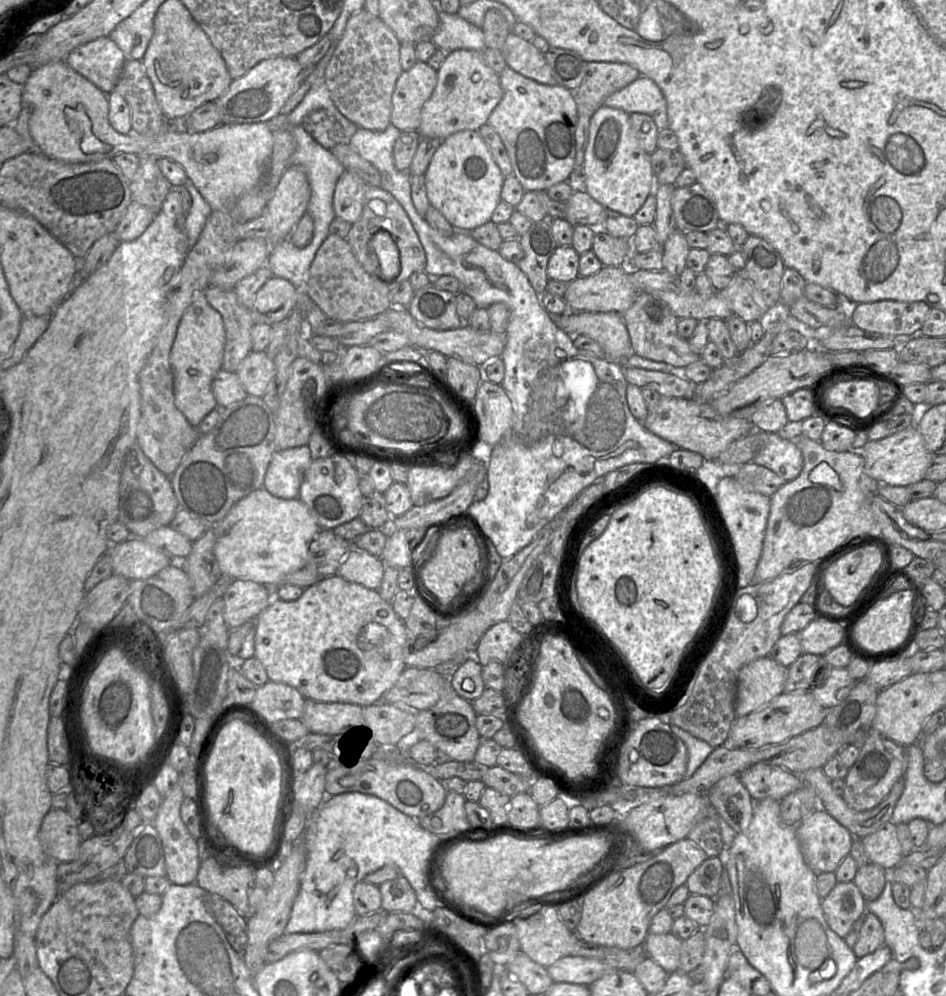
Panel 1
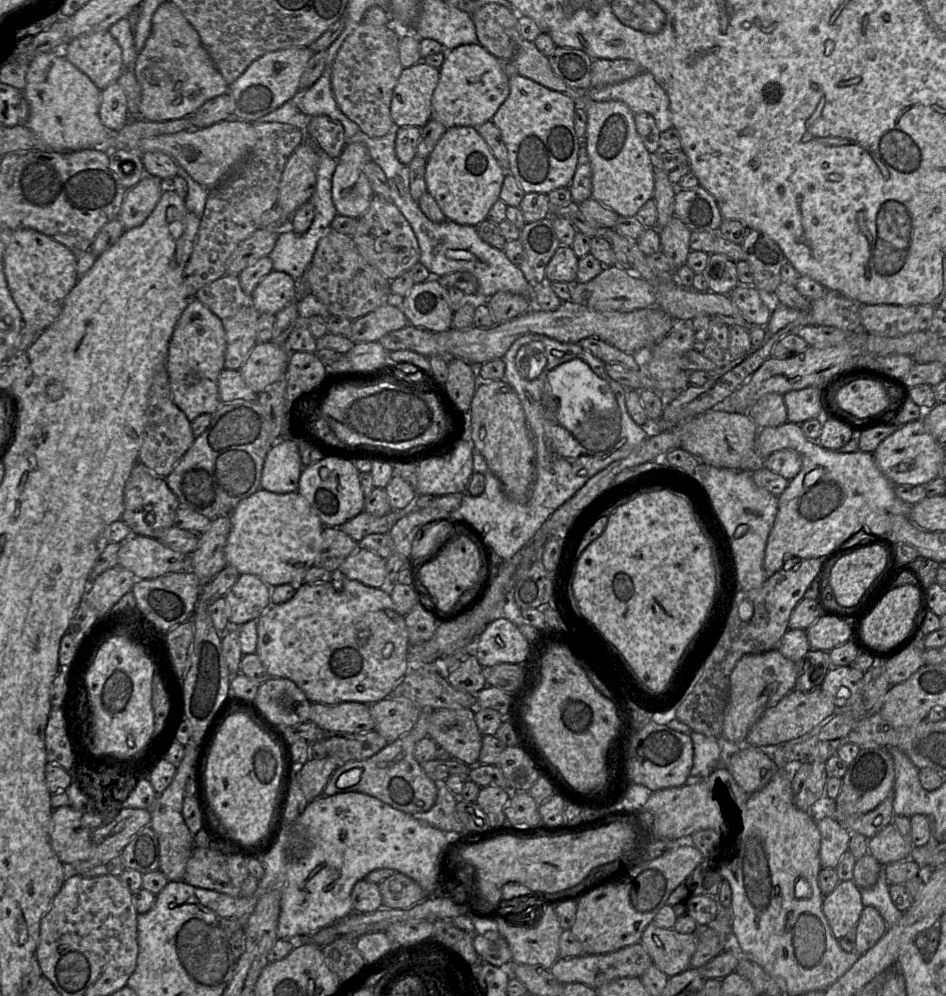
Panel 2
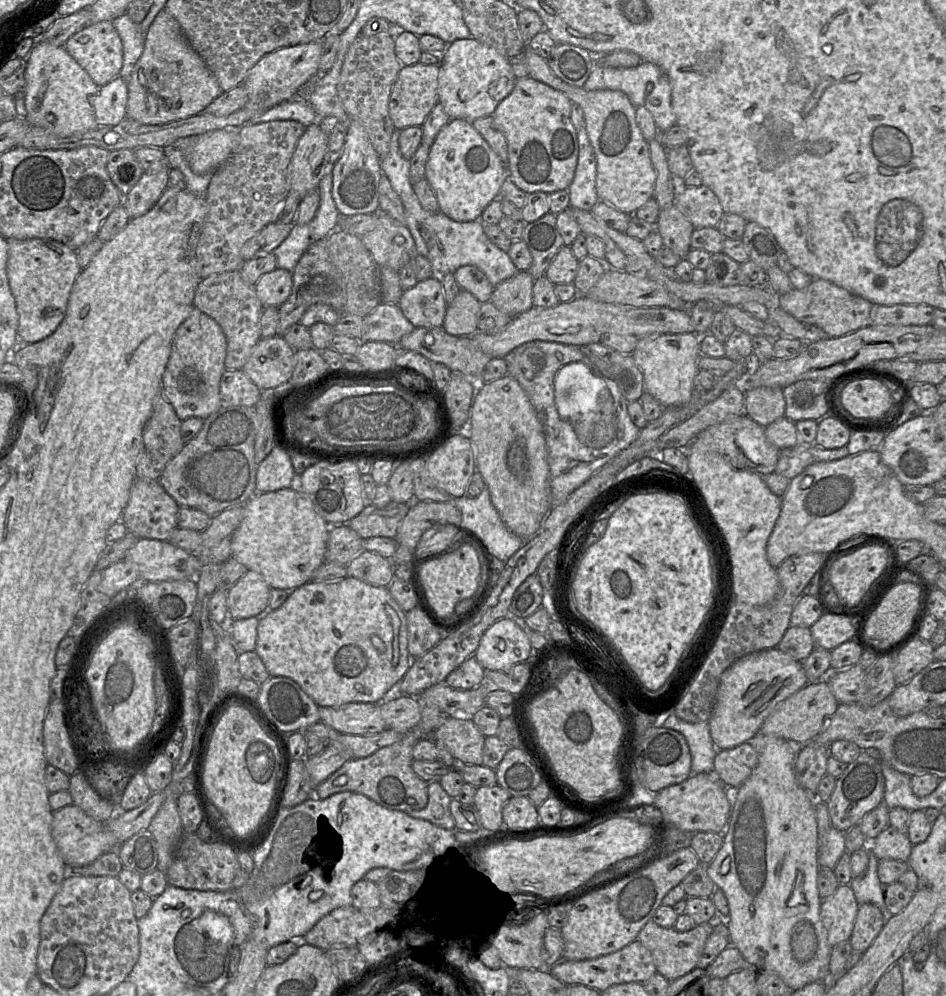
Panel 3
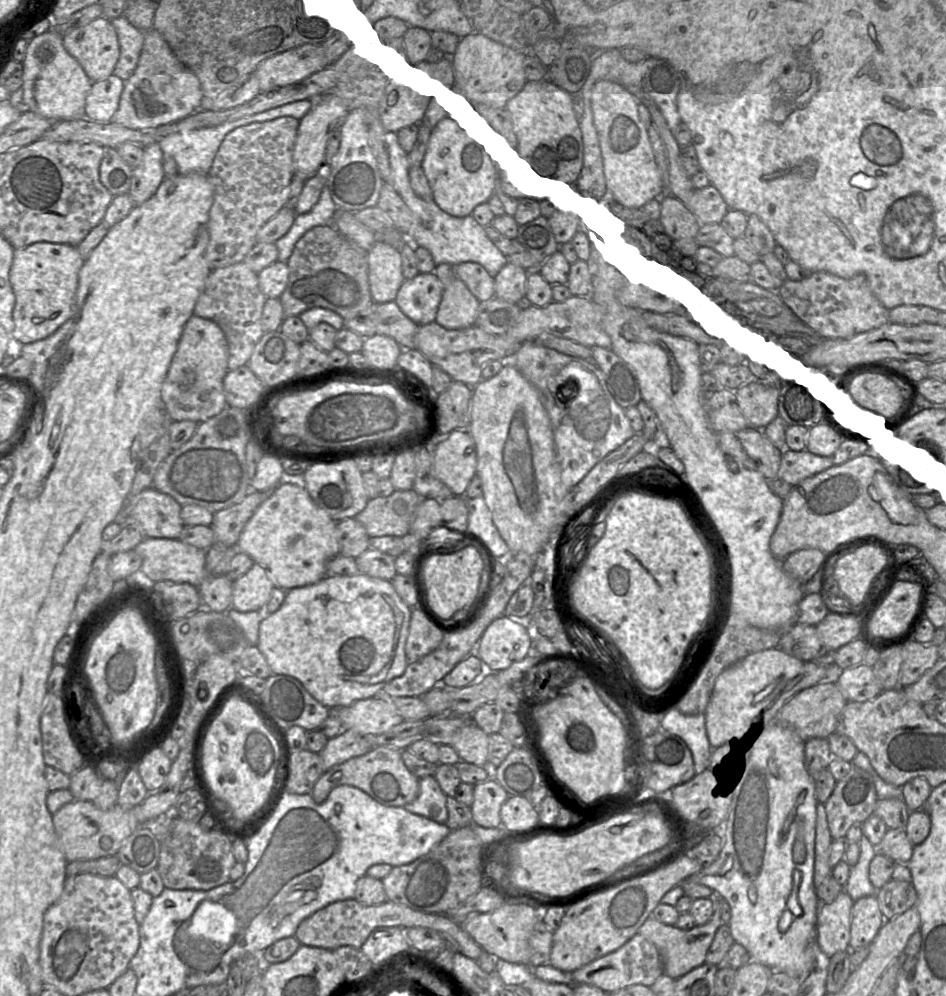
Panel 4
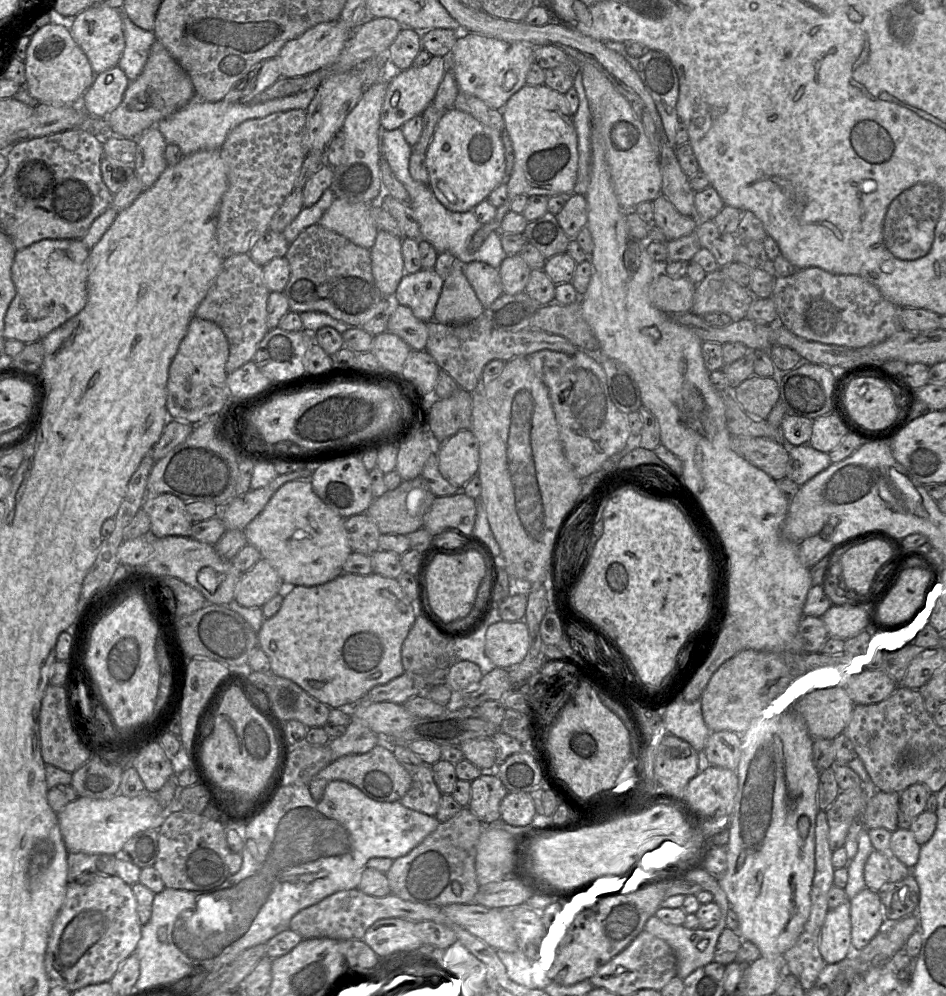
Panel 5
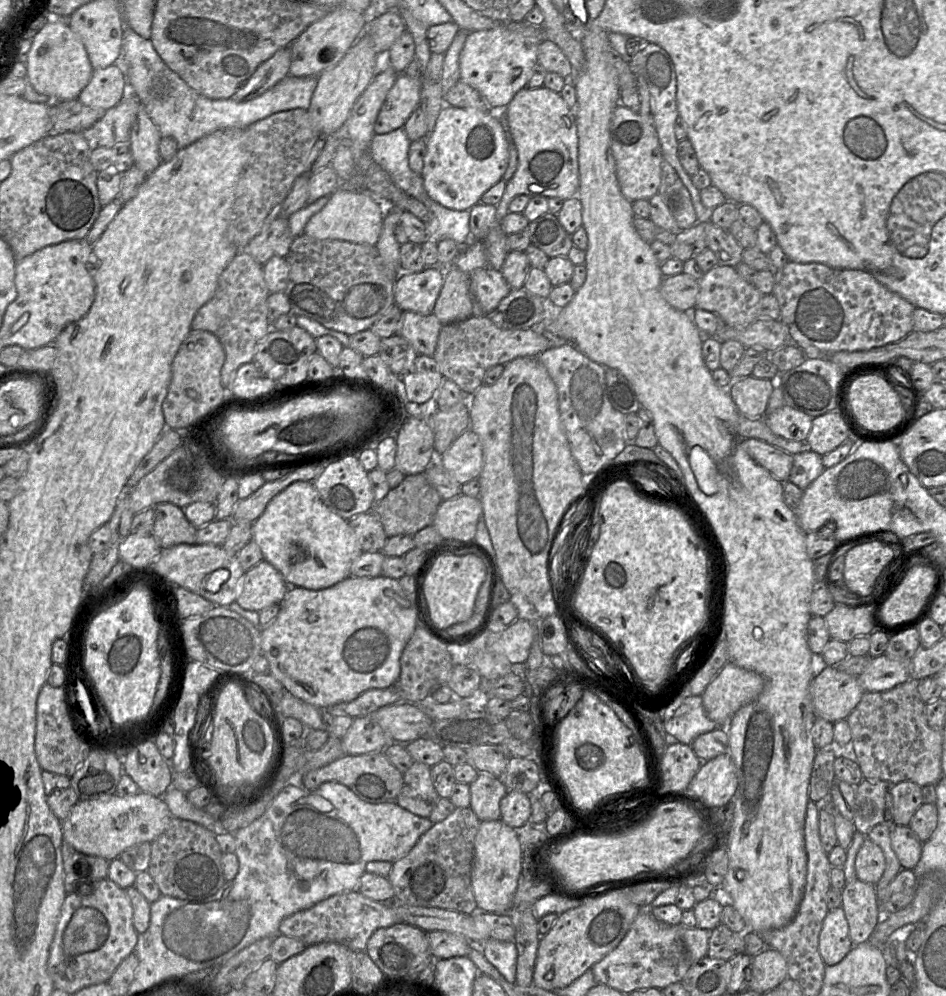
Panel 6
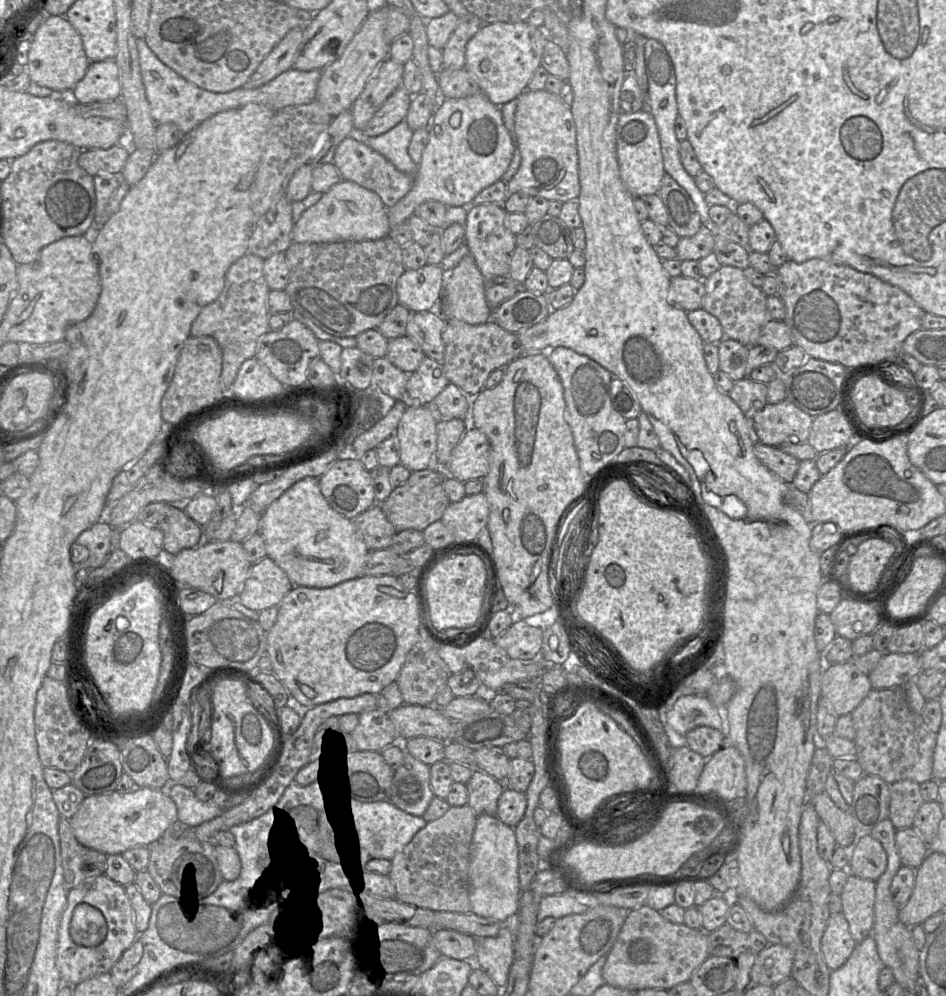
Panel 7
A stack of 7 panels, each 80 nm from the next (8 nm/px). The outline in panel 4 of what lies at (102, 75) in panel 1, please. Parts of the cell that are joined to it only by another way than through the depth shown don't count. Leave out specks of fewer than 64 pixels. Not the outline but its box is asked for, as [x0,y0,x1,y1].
[63,18,120,82]

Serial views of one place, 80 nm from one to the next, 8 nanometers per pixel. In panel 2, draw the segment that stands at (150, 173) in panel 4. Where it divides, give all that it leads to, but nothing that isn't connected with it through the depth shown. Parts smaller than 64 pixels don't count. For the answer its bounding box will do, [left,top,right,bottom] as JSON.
[119,175,166,230]

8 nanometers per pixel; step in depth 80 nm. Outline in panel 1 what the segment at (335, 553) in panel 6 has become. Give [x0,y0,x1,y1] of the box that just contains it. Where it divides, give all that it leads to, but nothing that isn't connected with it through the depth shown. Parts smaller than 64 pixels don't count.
[212,487,321,587]

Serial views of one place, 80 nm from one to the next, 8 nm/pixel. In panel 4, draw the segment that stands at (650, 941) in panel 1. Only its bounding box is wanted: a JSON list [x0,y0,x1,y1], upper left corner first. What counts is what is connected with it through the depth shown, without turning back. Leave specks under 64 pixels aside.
[638,891,722,980]

